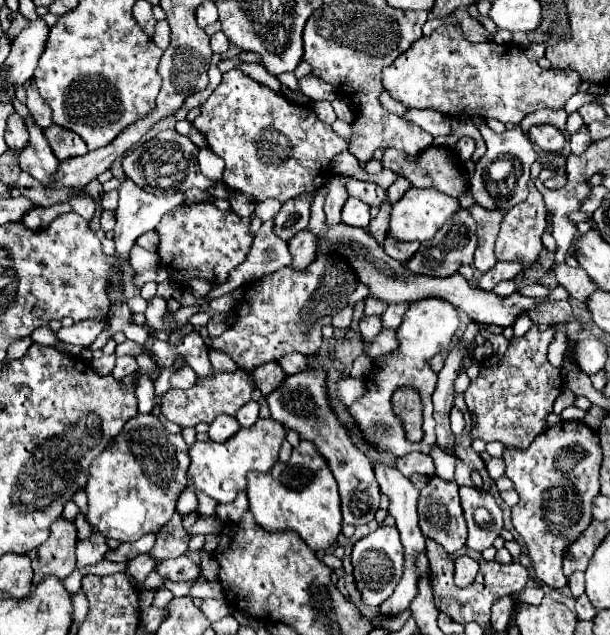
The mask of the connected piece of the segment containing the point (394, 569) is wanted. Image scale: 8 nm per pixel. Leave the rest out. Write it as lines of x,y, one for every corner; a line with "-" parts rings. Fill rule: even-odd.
379,526
369,536
357,540
353,546
351,562
363,602
369,606
383,604
393,594
399,578
403,576
403,544
399,542
399,530
395,530
395,526

